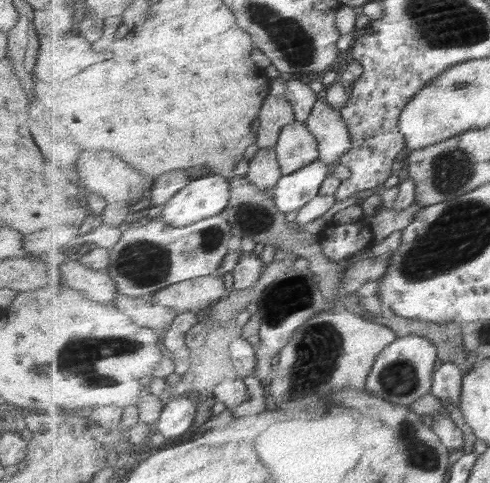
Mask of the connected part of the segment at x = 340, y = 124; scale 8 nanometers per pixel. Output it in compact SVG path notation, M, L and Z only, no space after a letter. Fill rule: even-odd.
M327 98L320 99L306 121L317 135L321 145L321 160L326 165L336 165L352 149L354 136L341 110L330 105Z

